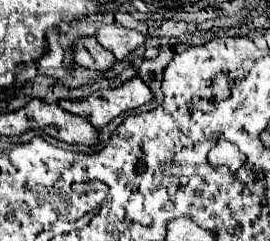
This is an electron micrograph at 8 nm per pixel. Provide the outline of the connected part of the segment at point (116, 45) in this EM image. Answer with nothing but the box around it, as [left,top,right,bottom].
[97,26,147,60]

